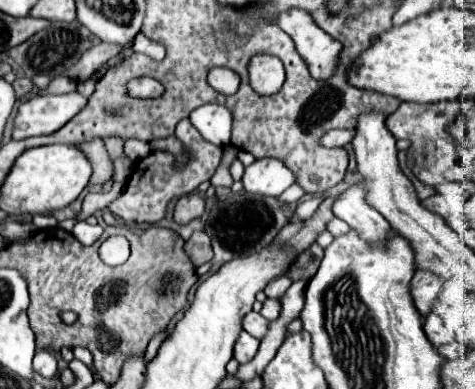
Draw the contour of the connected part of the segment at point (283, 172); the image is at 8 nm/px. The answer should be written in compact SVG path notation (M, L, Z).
M255 159L243 173L245 191L257 195L279 197L291 183L295 183L295 175L279 159Z

